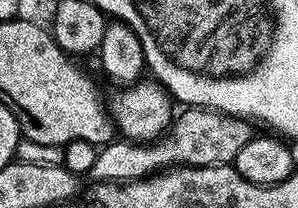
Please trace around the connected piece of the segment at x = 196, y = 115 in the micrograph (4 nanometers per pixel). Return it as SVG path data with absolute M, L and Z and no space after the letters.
M187 107L182 111L184 113L172 120L163 136L153 141L108 141L99 149L99 157L95 160L90 176L95 181L132 181L177 165L229 165L234 162L237 151L241 151L241 147L245 147L245 143L249 143L253 136L252 122L242 117L231 117L227 113L202 107Z

